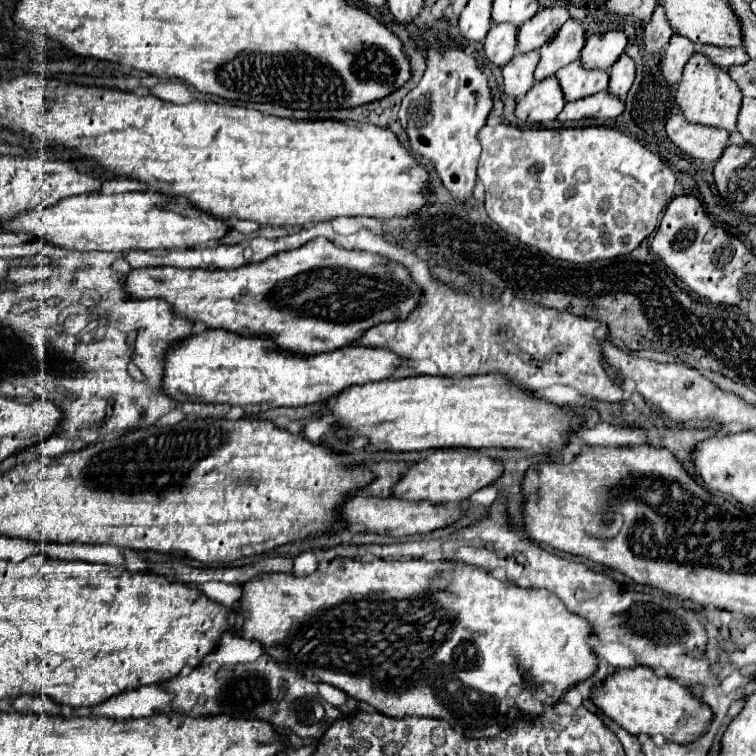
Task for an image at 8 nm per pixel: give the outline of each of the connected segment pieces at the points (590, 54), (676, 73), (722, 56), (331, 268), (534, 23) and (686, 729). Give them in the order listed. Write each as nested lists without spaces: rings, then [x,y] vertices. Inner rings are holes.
[[[616,30],[590,36],[580,52],[580,62],[586,70],[608,70],[624,52],[626,42],[626,34]]]
[[[674,34],[672,40],[668,42],[666,52],[664,52],[664,64],[662,64],[664,80],[668,82],[668,76],[674,76],[676,78],[674,84],[678,84],[680,78],[682,78],[682,68],[684,68],[684,64],[688,62],[688,58],[694,52],[696,52],[696,48],[694,48],[694,44],[688,38],[684,38],[680,34]],[[664,70],[668,70],[670,74],[666,74]]]
[[[704,44],[704,46],[698,48],[698,52],[702,56],[706,56],[708,60],[712,60],[718,68],[730,68],[734,64],[744,64],[744,60],[748,60],[748,54],[744,52],[742,46],[736,46],[736,48],[720,48],[720,46]]]
[[[328,238],[310,240],[296,250],[280,252],[264,262],[246,264],[236,270],[180,270],[168,266],[136,268],[126,274],[124,292],[136,300],[162,298],[172,306],[174,314],[192,322],[202,322],[206,328],[222,328],[246,338],[274,338],[278,348],[296,354],[320,354],[348,346],[370,326],[404,320],[420,298],[420,288],[412,282],[404,266],[376,254],[342,250]]]
[[[564,6],[540,8],[534,18],[518,28],[518,52],[532,52],[544,46],[568,18],[570,16]]]
[[[648,666],[622,668],[612,672],[600,686],[592,686],[590,700],[598,710],[612,718],[618,726],[630,734],[662,734],[666,740],[688,744],[696,740],[712,718],[712,710],[706,702],[694,698],[684,686],[674,678],[656,676]]]

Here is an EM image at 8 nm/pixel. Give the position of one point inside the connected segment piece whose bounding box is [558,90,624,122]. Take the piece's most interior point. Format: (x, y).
(602, 106)

